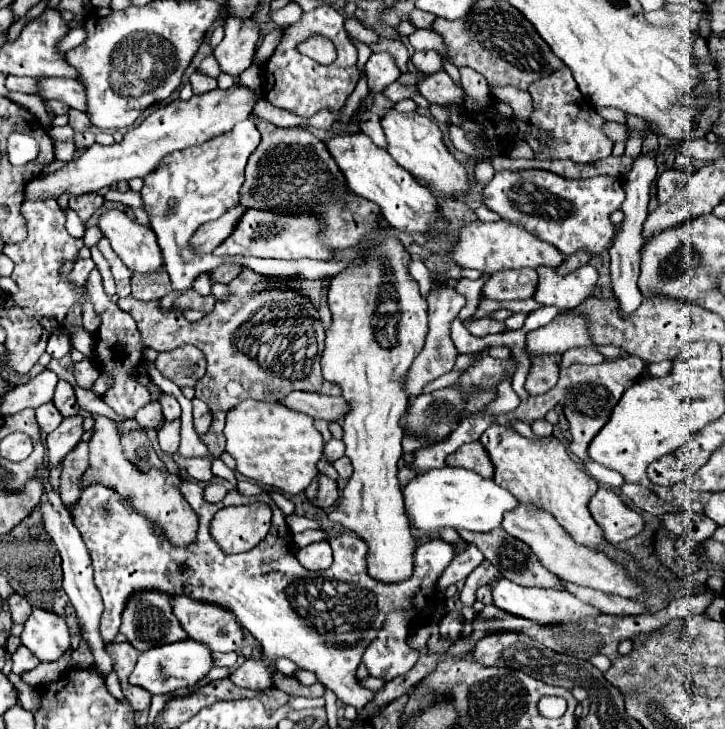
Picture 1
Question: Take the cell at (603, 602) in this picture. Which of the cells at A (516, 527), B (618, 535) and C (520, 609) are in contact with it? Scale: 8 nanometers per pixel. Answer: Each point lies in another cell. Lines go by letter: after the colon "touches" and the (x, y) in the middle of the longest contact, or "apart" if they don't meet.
A: touches (599, 590)
B: apart
C: touches (580, 599)

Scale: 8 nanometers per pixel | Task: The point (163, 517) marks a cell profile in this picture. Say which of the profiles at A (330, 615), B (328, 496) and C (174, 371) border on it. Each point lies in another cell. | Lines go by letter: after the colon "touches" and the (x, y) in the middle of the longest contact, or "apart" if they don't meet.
A: touches (150, 520)
B: apart
C: apart

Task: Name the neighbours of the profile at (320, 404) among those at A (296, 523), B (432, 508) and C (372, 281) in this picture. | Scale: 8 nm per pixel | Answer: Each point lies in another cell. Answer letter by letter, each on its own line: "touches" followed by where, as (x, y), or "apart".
A: apart
B: apart
C: touches (347, 403)

